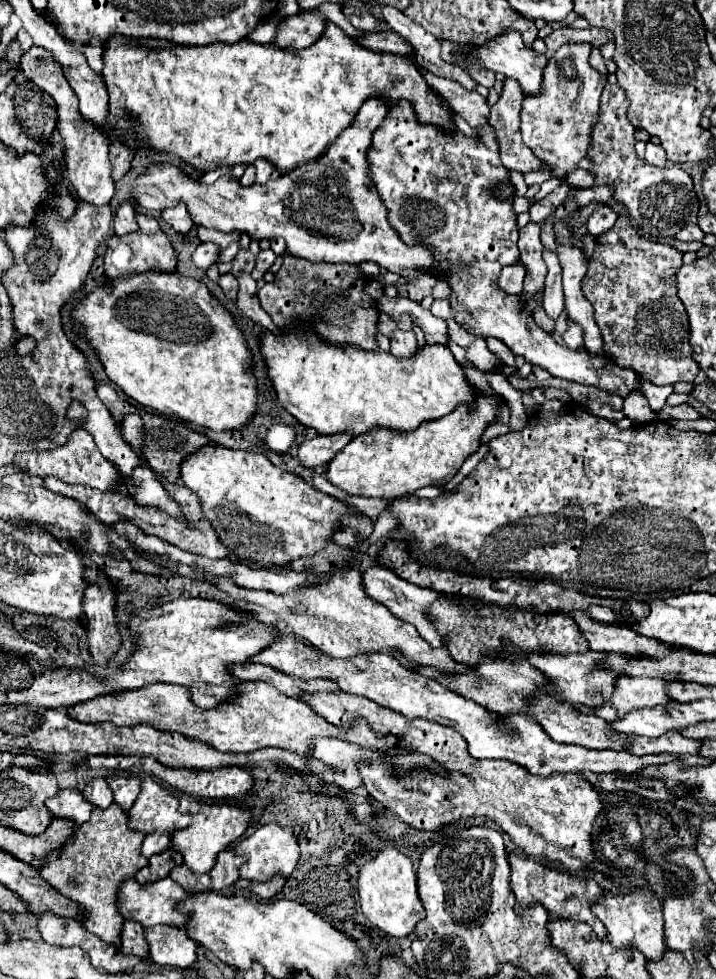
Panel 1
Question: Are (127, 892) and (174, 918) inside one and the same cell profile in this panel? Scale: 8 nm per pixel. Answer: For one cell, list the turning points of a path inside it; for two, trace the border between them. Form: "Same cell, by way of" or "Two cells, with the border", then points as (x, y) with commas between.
Same cell, by way of (149, 905)

